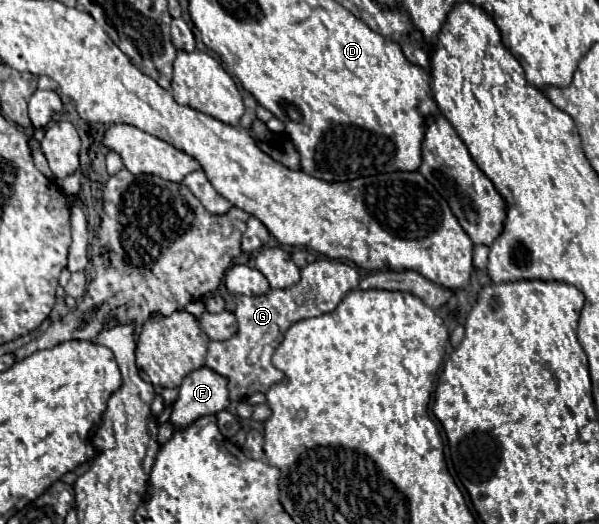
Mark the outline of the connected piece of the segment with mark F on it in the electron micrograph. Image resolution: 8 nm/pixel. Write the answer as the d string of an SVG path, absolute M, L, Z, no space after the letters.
M200 368L188 374L180 386L180 394L172 404L170 424L174 430L182 430L188 424L196 422L200 416L216 414L228 408L228 380L224 376L216 376L216 372L208 372L208 368Z

